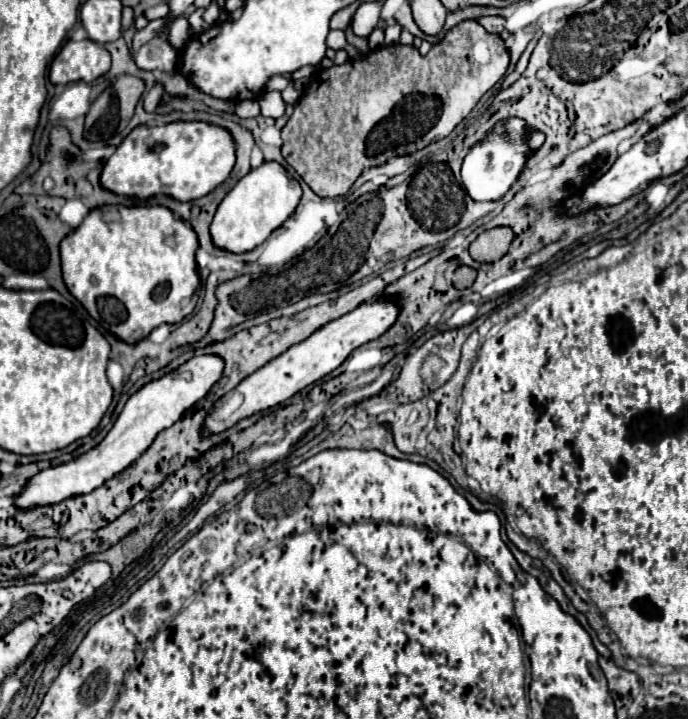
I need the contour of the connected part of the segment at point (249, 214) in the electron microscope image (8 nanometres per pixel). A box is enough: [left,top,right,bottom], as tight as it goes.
[211,162,299,254]

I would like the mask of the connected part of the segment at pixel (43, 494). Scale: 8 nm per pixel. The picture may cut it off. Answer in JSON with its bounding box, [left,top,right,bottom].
[15,354,223,510]

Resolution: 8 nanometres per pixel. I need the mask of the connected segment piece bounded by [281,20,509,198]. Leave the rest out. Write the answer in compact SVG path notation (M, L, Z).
M463 20L459 24L455 24L441 42L433 44L429 54L421 56L419 50L411 44L411 46L405 46L405 44L395 44L395 46L381 46L377 50L371 50L369 54L365 54L363 58L357 58L357 60L347 60L345 64L341 66L331 66L327 70L321 70L317 72L305 86L303 94L301 94L301 100L295 104L295 110L293 114L289 116L285 128L281 130L281 136L283 136L283 158L297 170L297 174L311 186L311 190L319 196L327 196L327 198L337 198L337 196L343 196L351 186L353 182L359 178L359 174L365 170L365 168L371 168L371 166L381 166L385 164L387 160L395 158L395 156L405 156L405 154L413 154L421 148L425 148L427 144L431 142L437 142L441 138L445 138L449 132L453 132L453 128L475 108L475 104L481 100L481 96L491 90L507 72L509 68L509 52L507 52L507 46L505 46L505 40L499 36L499 34L489 34L477 20Z

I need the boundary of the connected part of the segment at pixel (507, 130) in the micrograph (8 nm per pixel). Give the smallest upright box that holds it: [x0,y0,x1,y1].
[461,118,543,202]

